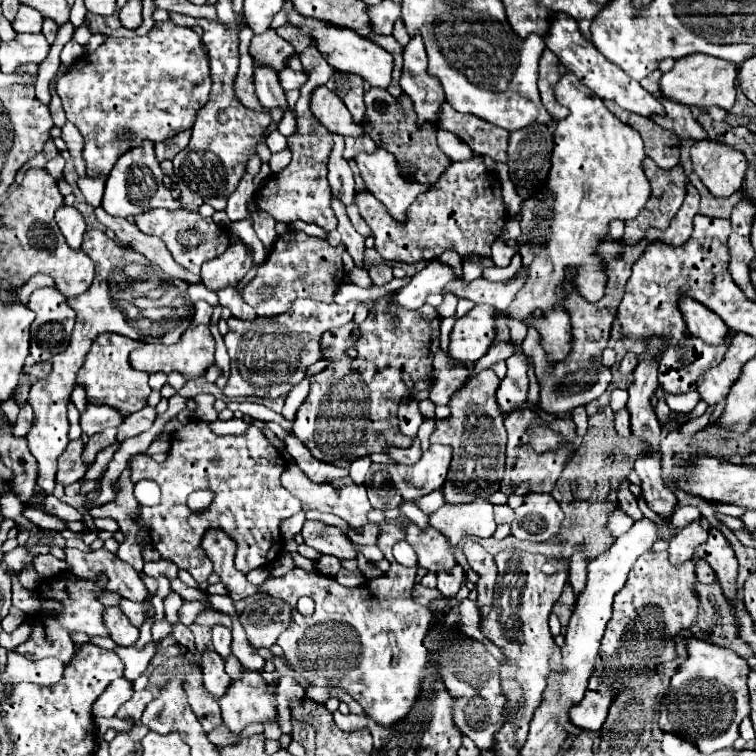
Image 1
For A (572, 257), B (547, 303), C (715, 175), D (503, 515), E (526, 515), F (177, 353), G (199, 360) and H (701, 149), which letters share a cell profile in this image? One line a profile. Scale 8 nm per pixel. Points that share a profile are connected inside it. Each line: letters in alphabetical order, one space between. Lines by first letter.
A B
C H
D
E
F G

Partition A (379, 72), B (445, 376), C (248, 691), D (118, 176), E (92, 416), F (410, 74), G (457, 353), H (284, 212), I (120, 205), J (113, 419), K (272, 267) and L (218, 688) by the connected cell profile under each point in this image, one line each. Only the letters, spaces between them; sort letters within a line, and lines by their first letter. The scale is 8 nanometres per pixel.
A
B
C
D I
E J
F
G
H
K
L

